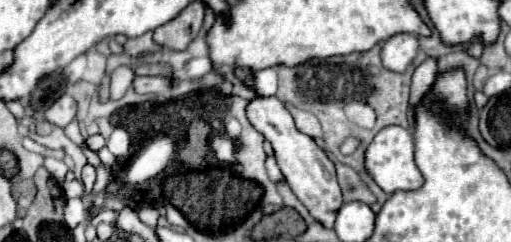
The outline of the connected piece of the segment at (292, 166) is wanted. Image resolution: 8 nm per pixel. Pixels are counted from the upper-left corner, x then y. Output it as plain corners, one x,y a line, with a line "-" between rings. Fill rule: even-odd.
259,96
259,98
251,100
247,106
247,116
249,116
249,122
271,142
277,164
279,164
289,188
295,192
295,196
309,208
311,216
317,222
321,222
323,226
333,226
337,212
343,204
343,194
341,194
341,186
337,182
335,164
329,160
329,156
323,152
323,148
319,148
311,136
297,130
289,110
275,96
273,98

